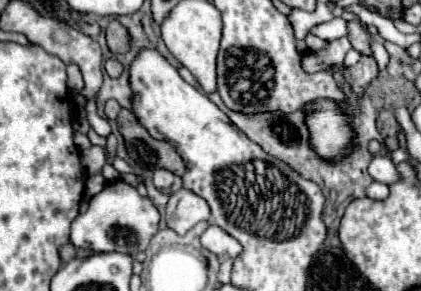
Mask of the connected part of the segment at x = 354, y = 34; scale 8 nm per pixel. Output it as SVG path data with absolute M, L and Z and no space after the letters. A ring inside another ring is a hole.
M348 22L348 38L360 54L372 54L368 44L368 32L360 22Z

